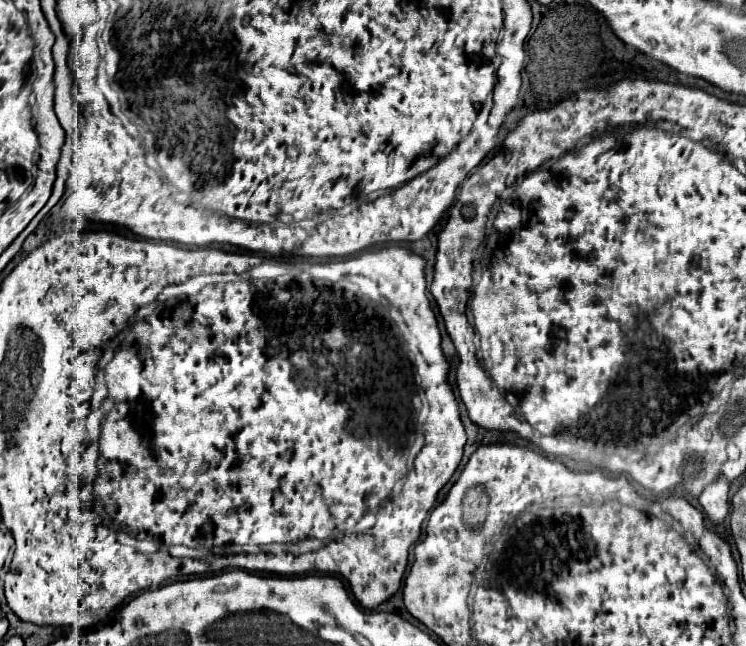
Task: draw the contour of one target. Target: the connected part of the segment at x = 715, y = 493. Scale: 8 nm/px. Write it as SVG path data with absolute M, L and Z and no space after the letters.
M718 475L698 497L706 517L710 517L714 523L720 523L728 513L728 487L730 485L724 475Z

